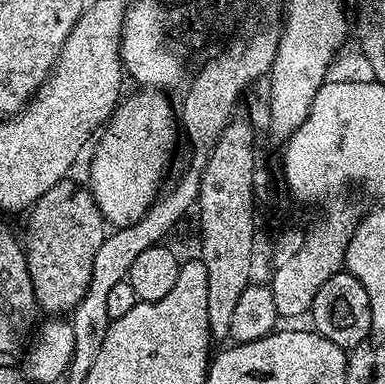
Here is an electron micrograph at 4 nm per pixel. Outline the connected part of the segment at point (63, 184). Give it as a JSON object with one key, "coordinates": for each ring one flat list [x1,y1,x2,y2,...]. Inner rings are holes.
{"coordinates":[[65,178,30,208,27,219,27,268,33,281,36,304,47,313,70,313,85,297,89,277,93,277,93,257,101,249,105,220,90,190]]}

